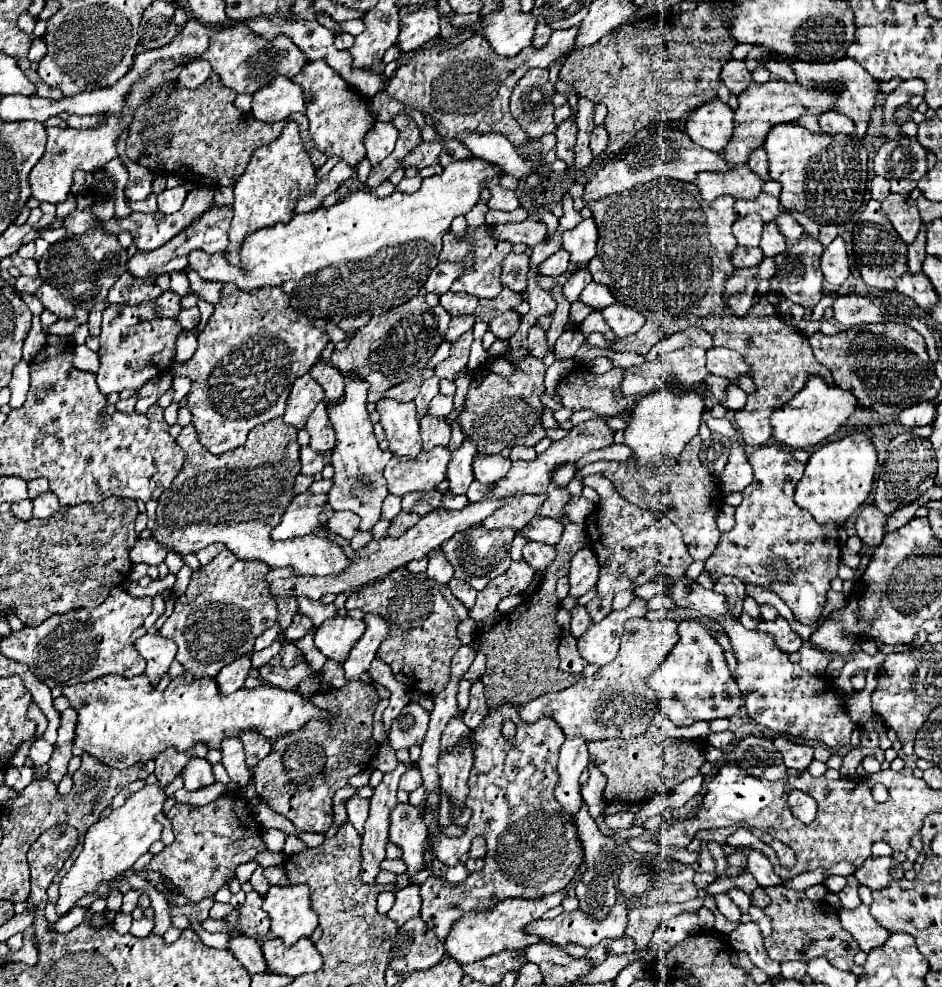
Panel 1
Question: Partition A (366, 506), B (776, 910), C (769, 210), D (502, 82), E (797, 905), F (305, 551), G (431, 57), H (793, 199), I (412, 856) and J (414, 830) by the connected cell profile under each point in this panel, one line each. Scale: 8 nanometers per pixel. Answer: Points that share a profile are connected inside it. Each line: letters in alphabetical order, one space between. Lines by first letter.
A
B E
C
D G
F
H
I J

